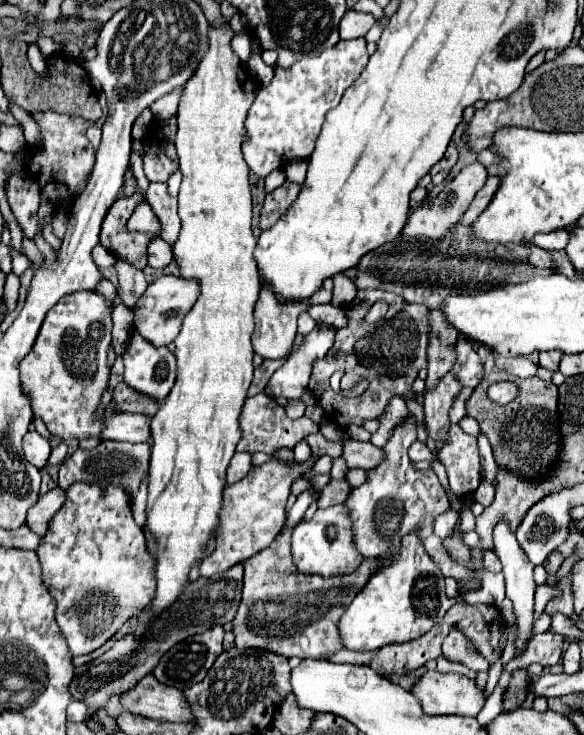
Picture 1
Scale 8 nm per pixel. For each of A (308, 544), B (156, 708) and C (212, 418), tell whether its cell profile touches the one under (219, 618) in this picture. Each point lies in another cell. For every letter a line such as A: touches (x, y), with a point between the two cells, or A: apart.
A: apart
B: touches (136, 682)
C: touches (172, 602)

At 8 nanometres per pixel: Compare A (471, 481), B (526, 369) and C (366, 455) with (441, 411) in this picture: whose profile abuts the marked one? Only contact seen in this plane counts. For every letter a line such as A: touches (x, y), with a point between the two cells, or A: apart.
A: touches (444, 441)
B: apart
C: apart

